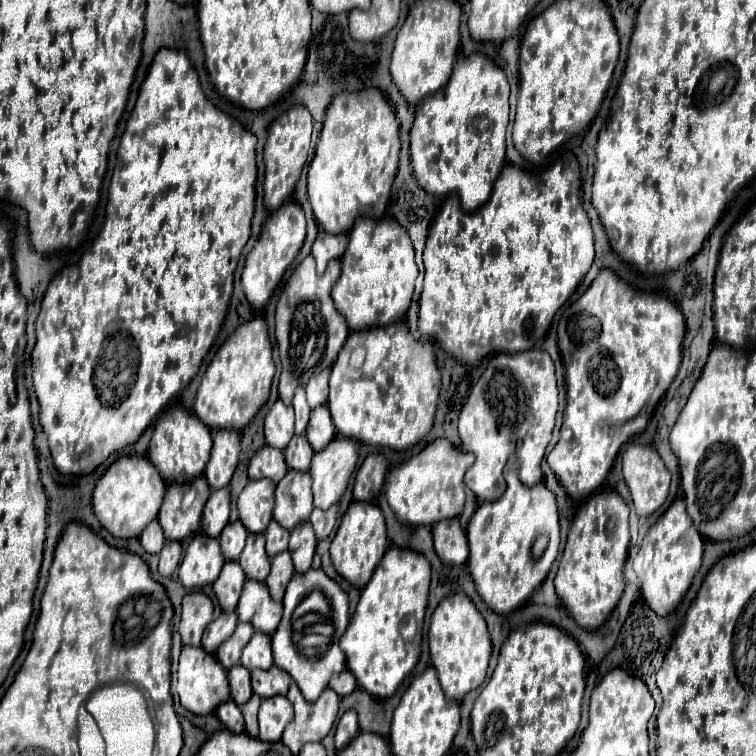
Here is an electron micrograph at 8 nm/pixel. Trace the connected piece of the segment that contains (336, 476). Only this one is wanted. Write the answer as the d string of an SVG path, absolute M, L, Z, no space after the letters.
M335 437L311 461L315 507L327 509L337 503L357 463L357 443L349 437Z

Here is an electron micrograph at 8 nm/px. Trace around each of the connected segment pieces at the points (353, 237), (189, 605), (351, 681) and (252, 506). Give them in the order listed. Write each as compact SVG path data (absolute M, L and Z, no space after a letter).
M357 219L349 231L349 243L341 263L341 277L335 283L331 297L337 311L345 317L349 329L359 331L405 319L413 297L417 265L413 259L411 237L397 219Z
M191 591L183 597L179 633L185 645L201 645L201 635L213 619L213 603L201 591Z
M349 669L337 673L337 675L333 675L333 679L329 679L329 689L339 693L339 697L349 695L355 687L357 687L357 679L353 677L353 673Z
M253 479L237 499L239 519L251 533L263 533L273 517L275 483L269 479Z

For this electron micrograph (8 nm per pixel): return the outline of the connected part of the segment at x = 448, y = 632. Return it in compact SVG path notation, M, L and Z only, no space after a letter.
M465 593L447 595L431 615L429 625L431 663L437 669L439 683L449 699L463 699L471 689L477 689L485 675L491 657L491 639L483 615Z

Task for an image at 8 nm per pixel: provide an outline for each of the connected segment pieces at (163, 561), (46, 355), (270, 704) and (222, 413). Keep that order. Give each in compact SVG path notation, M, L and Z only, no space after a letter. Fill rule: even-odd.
M165 541L159 553L159 573L171 577L177 565L181 563L181 543L179 541Z
M161 49L151 67L149 73L141 85L135 109L127 121L127 129L121 137L121 145L117 151L117 165L113 169L111 185L109 185L109 201L105 207L105 217L103 225L99 229L99 235L93 239L89 251L81 257L79 264L75 263L66 266L61 272L57 273L41 301L41 311L35 323L35 333L37 341L31 351L33 357L33 381L35 381L35 393L41 405L41 423L43 431L49 439L49 451L53 457L55 467L61 473L77 473L77 475L87 475L91 473L97 465L101 465L111 453L117 449L135 443L137 437L147 429L149 423L157 419L165 407L175 401L175 397L189 385L189 381L195 377L199 371L199 365L203 357L209 353L221 323L225 319L229 299L233 293L233 271L237 267L237 261L241 257L241 251L251 235L251 217L255 211L255 181L257 181L257 163L255 163L255 135L243 129L239 121L235 121L231 115L219 111L201 91L197 71L193 69L189 57L185 51L175 51L175 49ZM79 355L81 359L81 371L83 379L91 377L91 383L85 385L83 381L83 395L79 395Z
M275 695L271 699L261 699L259 707L259 737L263 741L279 741L283 729L293 719L293 707L287 697Z
M261 317L239 325L217 349L213 361L201 379L193 413L211 429L243 429L267 401L275 365L271 359L271 341L267 323Z

